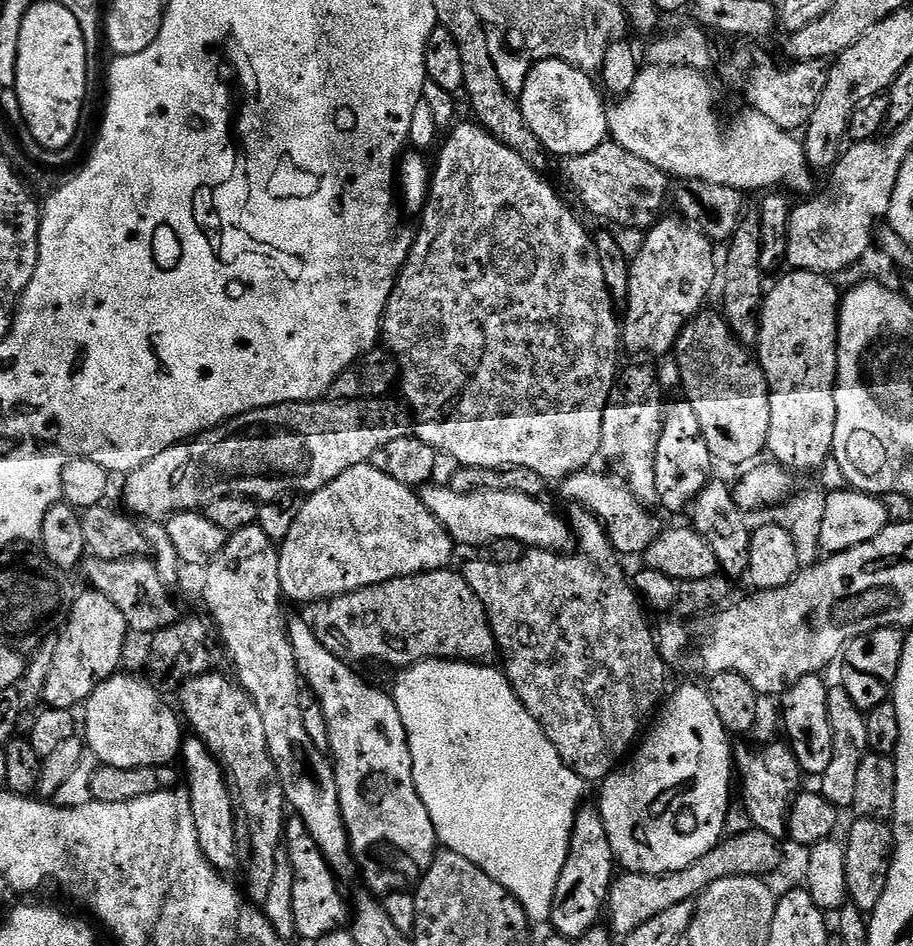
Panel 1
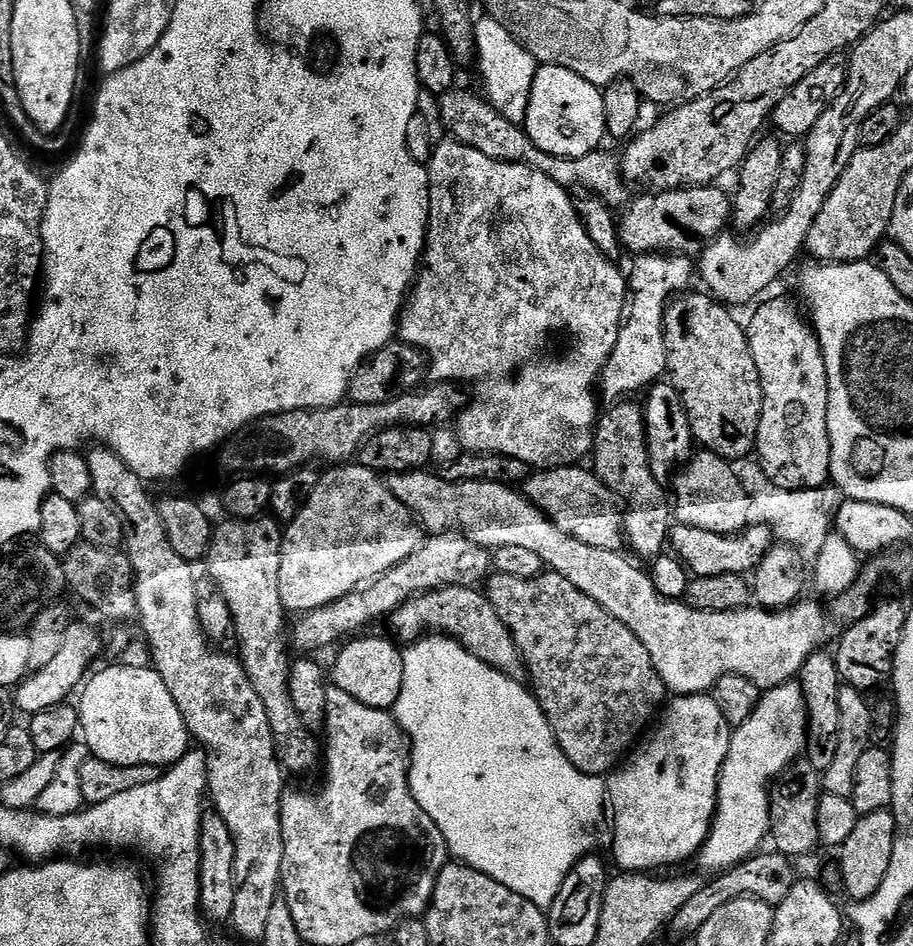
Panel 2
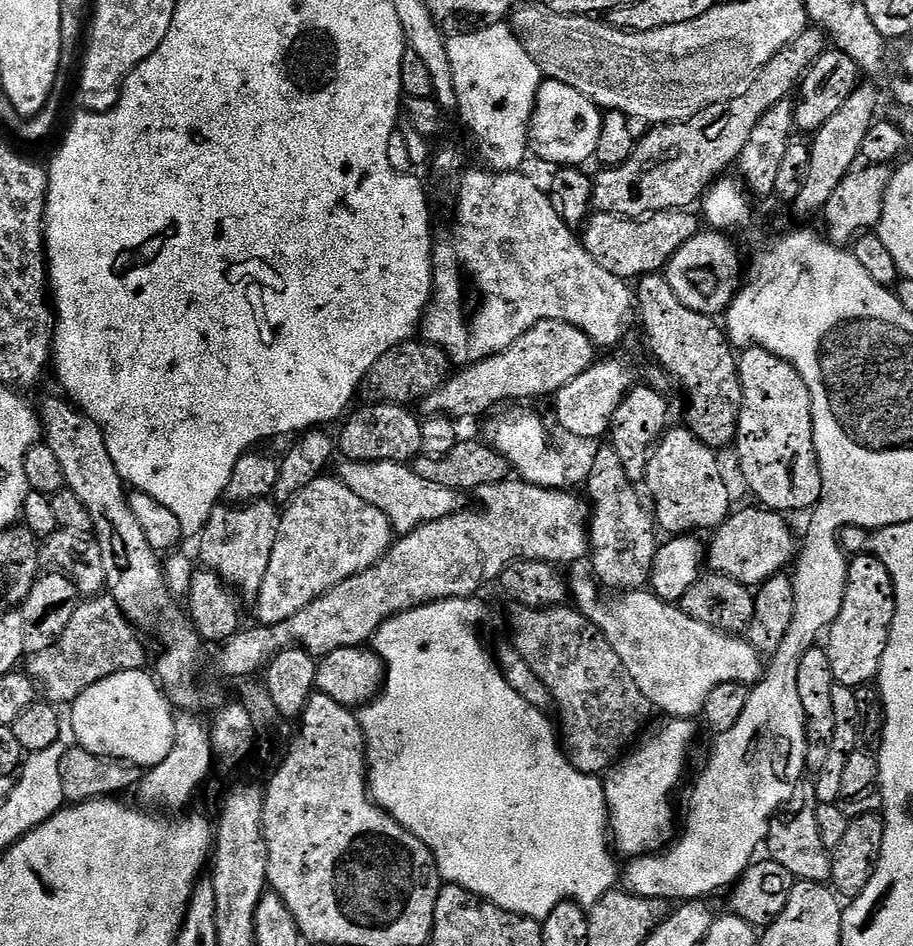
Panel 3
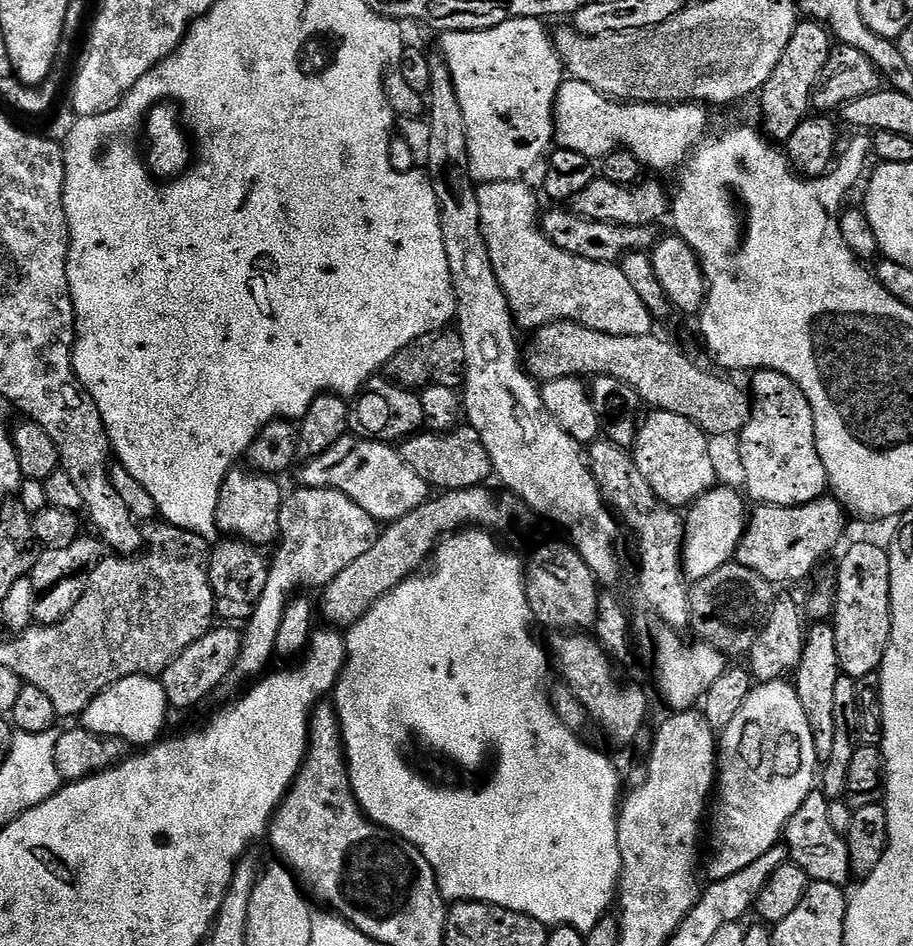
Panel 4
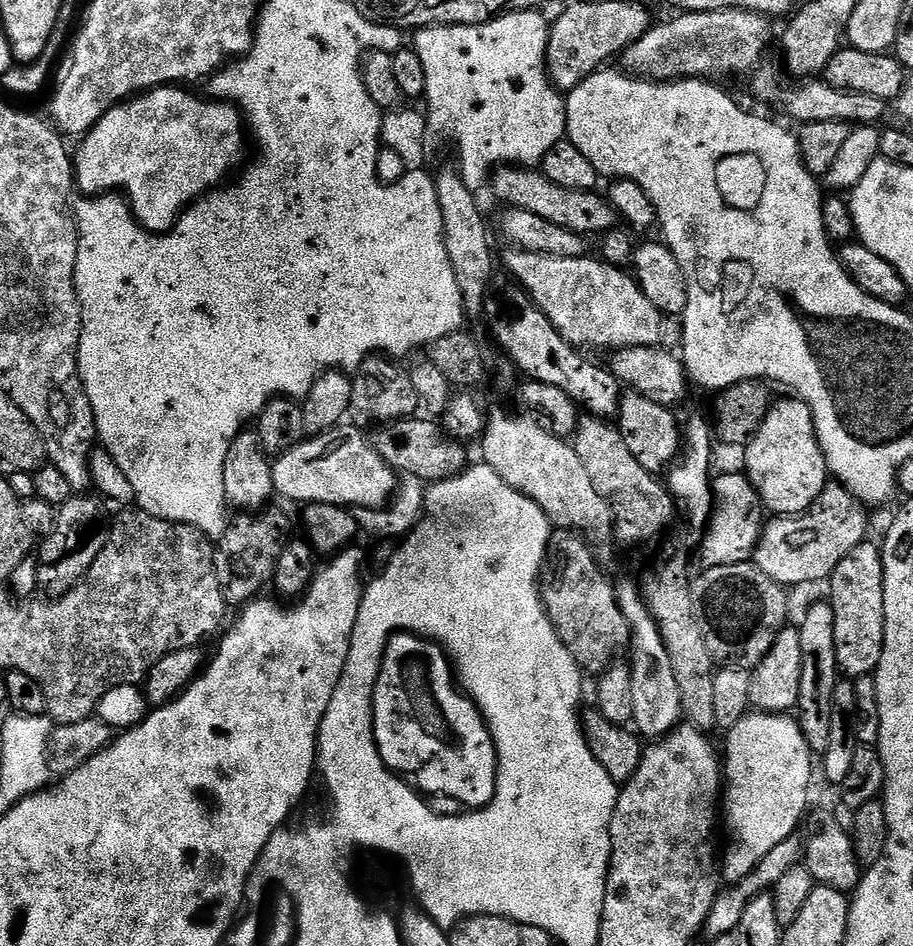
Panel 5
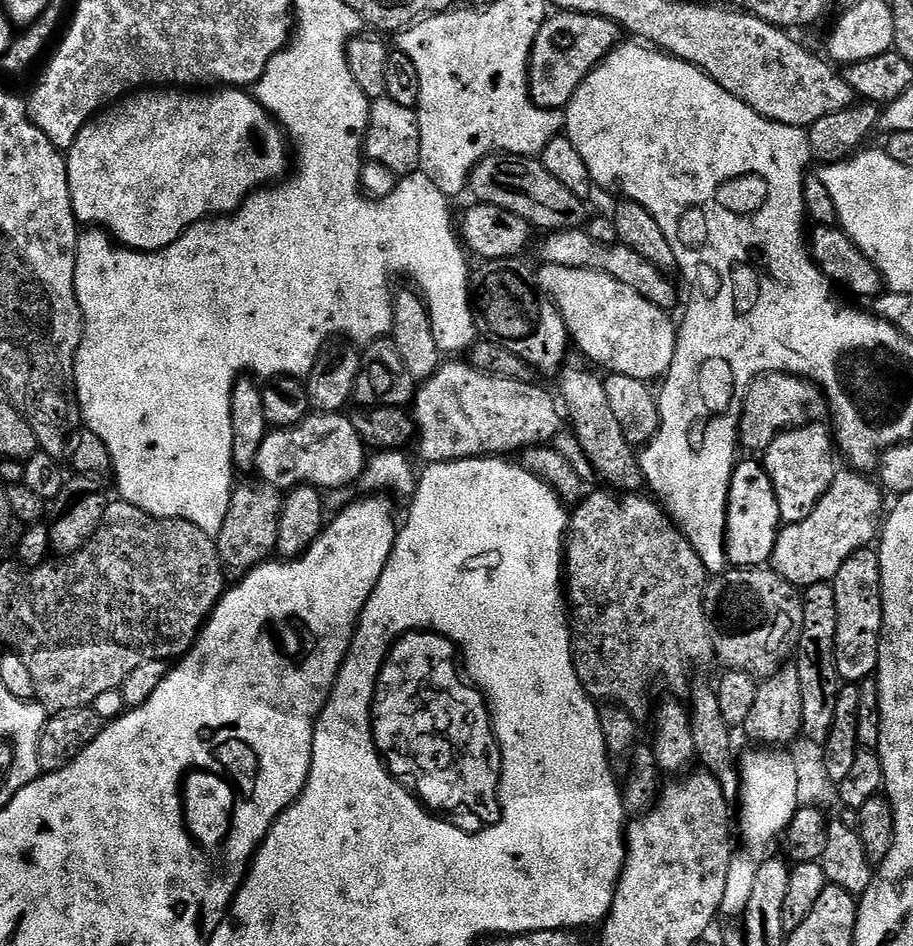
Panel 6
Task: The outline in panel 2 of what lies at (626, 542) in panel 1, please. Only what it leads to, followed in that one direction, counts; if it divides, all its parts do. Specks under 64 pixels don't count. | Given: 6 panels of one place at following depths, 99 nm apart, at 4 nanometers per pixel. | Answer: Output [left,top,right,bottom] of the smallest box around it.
[522,466,622,552]

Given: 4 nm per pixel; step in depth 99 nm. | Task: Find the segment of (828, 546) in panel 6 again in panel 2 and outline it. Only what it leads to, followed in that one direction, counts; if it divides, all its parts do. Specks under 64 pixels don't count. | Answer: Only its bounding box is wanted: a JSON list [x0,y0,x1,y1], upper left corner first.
[668,522,774,577]

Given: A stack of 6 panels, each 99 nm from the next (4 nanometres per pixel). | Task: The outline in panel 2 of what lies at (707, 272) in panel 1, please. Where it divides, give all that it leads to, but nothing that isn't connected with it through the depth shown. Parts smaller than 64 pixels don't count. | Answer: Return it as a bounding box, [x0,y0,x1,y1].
[598,253,696,404]

